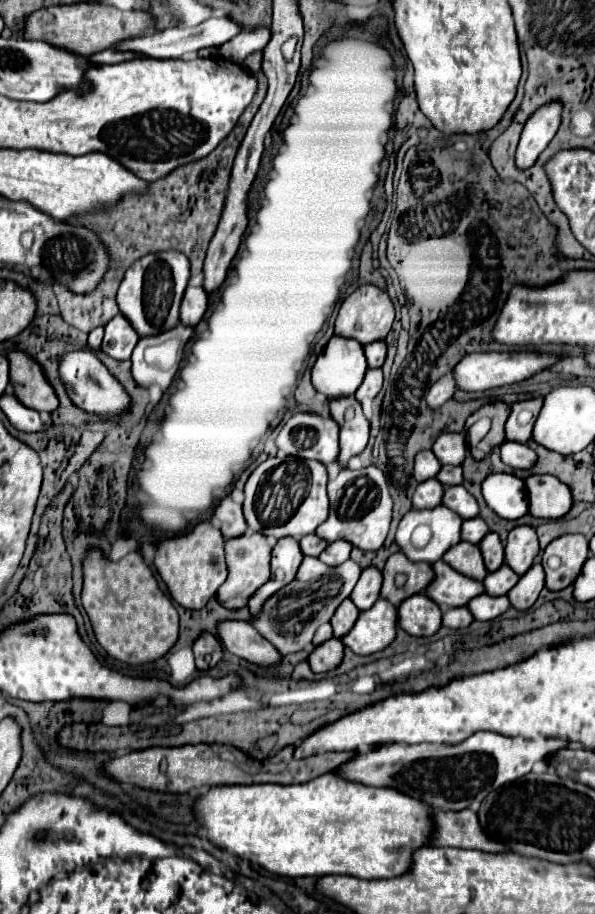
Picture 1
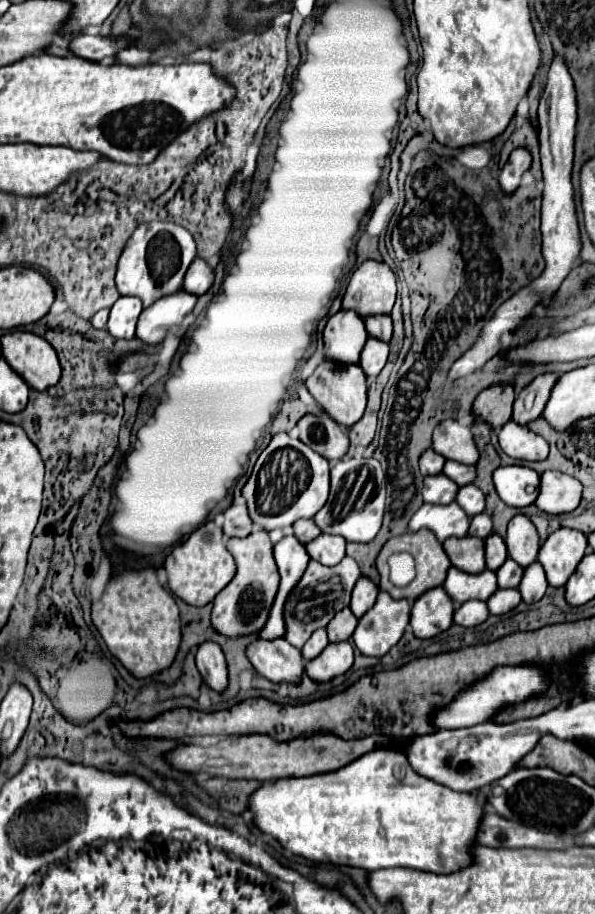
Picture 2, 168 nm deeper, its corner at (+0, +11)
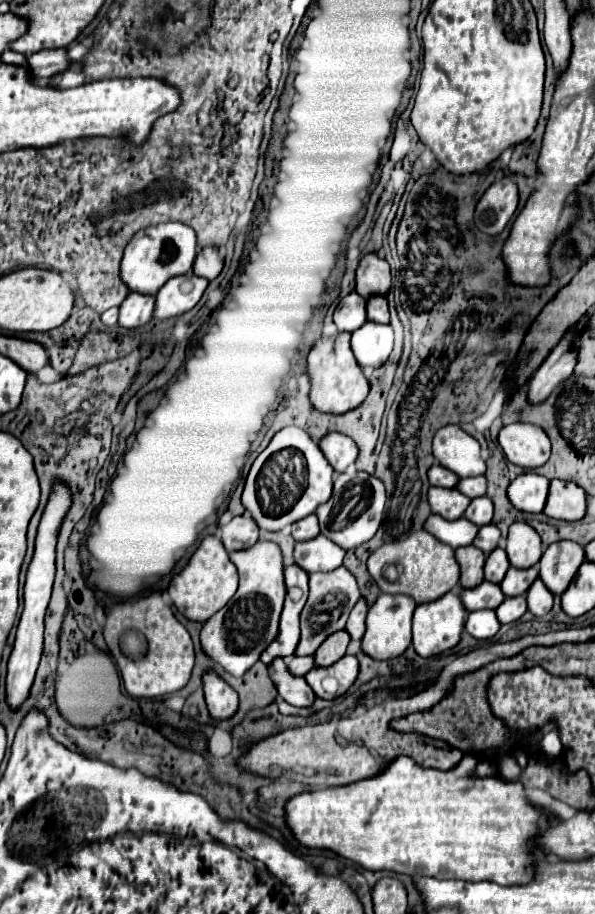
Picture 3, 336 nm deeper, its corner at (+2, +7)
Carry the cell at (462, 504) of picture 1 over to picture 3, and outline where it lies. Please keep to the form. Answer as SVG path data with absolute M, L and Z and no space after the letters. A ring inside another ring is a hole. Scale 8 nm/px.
M478 497L478 499L472 499L464 517L472 523L476 523L478 527L484 527L488 523L492 523L492 517L494 517L494 507L490 505L488 497Z

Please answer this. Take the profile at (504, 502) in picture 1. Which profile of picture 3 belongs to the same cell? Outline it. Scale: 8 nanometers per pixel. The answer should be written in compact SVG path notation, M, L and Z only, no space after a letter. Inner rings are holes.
M524 473L516 477L508 487L508 497L512 505L526 513L542 513L548 497L550 481L536 473Z

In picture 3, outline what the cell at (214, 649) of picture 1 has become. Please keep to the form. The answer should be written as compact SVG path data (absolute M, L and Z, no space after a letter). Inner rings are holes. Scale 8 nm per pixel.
M214 671L204 675L204 695L206 695L206 705L208 713L214 721L230 719L238 711L238 695L236 691L226 685Z

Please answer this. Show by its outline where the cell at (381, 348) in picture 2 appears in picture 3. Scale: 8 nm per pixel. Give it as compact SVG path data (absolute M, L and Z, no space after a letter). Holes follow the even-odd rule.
M366 321L356 333L352 333L352 351L360 367L376 369L392 353L394 333L390 325L376 325Z

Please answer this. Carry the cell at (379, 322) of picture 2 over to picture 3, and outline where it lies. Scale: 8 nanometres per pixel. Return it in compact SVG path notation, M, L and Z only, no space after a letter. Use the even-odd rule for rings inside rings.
M370 297L368 299L368 319L376 323L388 323L388 301L386 297Z

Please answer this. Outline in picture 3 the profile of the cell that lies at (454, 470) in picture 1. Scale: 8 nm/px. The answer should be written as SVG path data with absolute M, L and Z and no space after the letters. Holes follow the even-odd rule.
M478 475L478 477L468 477L468 479L460 479L460 483L456 485L456 489L460 493L464 493L466 497L470 499L476 499L476 497L484 497L486 495L486 477L484 475Z

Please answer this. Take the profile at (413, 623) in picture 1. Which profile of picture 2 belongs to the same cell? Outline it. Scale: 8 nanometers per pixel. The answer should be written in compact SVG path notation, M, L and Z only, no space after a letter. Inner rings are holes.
M434 587L414 601L410 627L420 639L434 637L452 625L452 613L454 603L450 601L450 597L444 593L442 587Z

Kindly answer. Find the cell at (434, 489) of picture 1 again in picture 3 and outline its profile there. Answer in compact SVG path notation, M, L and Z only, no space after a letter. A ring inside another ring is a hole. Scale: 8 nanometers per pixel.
M430 487L428 501L430 501L432 513L452 521L460 519L464 515L464 509L470 503L470 499L464 497L458 489L444 489L444 487Z

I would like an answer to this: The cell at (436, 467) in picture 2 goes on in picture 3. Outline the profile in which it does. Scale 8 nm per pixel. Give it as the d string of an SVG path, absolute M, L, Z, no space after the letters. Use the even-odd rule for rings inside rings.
M432 465L432 469L428 471L428 479L430 479L430 485L446 487L446 489L456 487L456 483L460 481L460 477L456 473L452 473L450 469L446 469L442 465Z

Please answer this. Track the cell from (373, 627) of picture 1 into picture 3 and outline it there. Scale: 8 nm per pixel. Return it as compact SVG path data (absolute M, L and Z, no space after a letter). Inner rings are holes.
M382 593L368 611L366 633L362 639L362 651L372 659L394 659L400 657L412 643L412 613L416 603L408 595L386 595Z

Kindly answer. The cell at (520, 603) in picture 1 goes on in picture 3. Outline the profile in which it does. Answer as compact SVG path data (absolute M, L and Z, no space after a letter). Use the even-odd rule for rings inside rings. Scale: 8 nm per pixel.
M540 577L532 583L532 587L528 589L526 593L526 599L528 599L528 611L536 617L542 617L546 615L550 609L552 609L552 593L548 591L548 587L540 581Z

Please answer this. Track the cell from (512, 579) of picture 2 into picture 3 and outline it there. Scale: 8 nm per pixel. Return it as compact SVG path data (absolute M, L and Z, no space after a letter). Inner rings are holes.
M510 567L504 581L500 583L502 587L502 593L506 597L518 597L518 595L524 595L528 591L528 587L534 583L534 579L538 577L538 571L534 567L530 569L516 569L516 567Z

